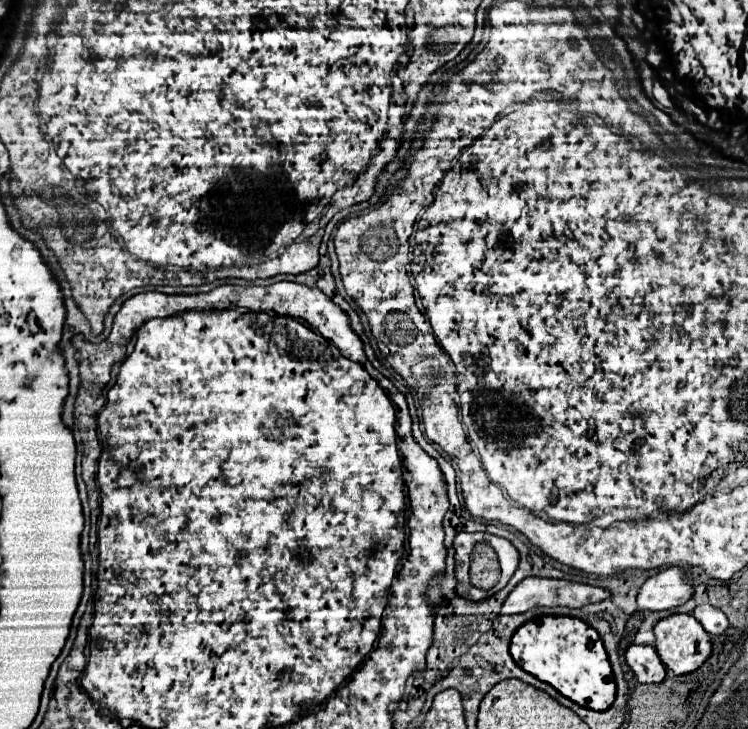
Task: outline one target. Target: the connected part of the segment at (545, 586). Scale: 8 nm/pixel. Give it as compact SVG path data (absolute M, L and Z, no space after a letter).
M525 578L505 598L501 614L519 614L537 606L569 606L581 608L609 598L609 592L597 586L555 580L555 578Z

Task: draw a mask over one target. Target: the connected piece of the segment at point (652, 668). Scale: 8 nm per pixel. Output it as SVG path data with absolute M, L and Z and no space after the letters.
M631 644L625 652L625 660L637 680L643 684L657 684L665 678L665 666L657 656L655 646Z

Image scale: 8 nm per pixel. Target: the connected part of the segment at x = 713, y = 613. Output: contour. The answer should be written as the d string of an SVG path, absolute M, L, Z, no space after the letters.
M699 604L695 610L693 610L693 616L699 620L699 624L709 632L709 634L723 634L729 626L727 622L727 616L719 610L719 608L713 608L711 604Z

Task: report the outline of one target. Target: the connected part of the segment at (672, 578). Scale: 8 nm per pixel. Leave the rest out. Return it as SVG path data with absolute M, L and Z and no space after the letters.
M671 566L647 578L637 592L639 610L671 610L681 606L693 594L693 586L685 580L681 568Z

